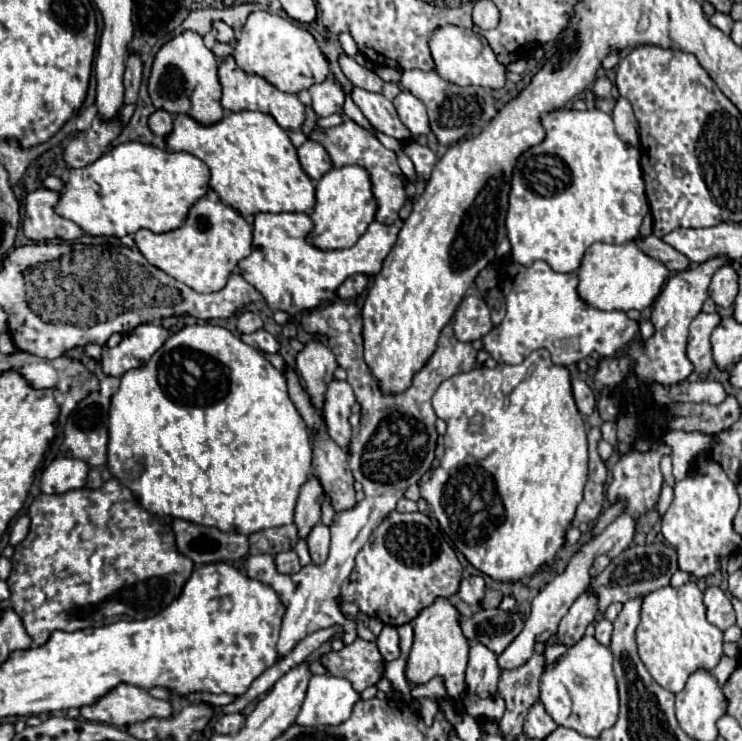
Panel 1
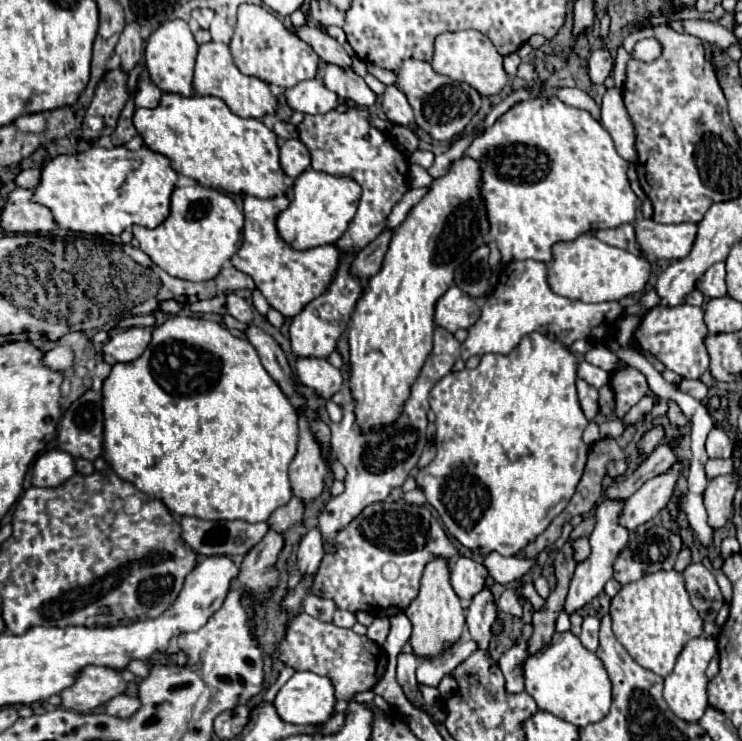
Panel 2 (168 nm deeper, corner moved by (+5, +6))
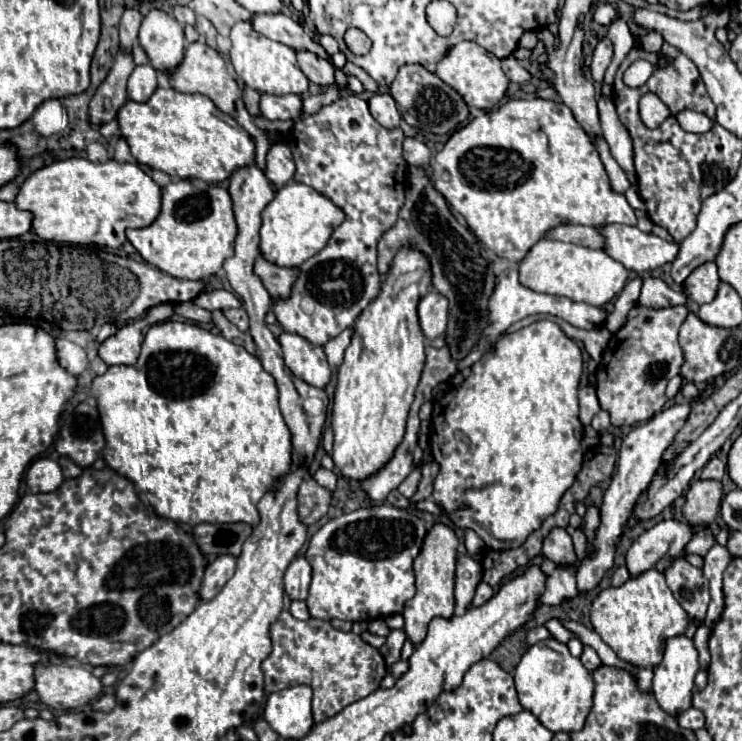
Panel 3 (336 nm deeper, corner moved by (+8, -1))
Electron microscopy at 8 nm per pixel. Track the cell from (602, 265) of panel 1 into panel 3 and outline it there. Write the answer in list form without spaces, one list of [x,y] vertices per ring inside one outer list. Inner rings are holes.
[[[540,239],[520,263],[520,283],[546,295],[560,295],[572,301],[584,301],[594,307],[604,307],[620,295],[630,279],[630,271],[614,261],[602,249],[590,249],[554,239]]]

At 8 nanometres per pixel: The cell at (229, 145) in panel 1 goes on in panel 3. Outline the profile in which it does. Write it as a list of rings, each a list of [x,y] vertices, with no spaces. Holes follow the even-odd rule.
[[[158,87],[146,103],[128,101],[118,111],[118,125],[134,159],[168,173],[172,179],[220,183],[230,179],[234,171],[256,163],[256,147],[246,129],[204,95],[186,95]]]

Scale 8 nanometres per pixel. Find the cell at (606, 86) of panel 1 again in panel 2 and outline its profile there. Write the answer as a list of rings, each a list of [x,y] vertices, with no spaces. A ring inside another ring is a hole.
[[[599,48],[589,58],[589,76],[595,84],[603,84],[613,70],[613,58],[607,48]]]

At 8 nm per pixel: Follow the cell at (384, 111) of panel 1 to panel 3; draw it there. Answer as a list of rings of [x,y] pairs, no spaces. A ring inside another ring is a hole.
[[[300,51],[298,53],[298,63],[300,63],[300,69],[304,71],[304,75],[320,85],[320,87],[330,87],[334,85],[334,65],[330,61],[324,61],[324,59],[318,59],[314,53],[310,51]]]

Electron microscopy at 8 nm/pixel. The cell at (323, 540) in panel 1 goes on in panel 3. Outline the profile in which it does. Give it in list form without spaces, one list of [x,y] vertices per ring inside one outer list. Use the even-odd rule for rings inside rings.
[[[300,555],[286,569],[286,575],[284,575],[284,591],[290,595],[290,599],[302,599],[304,601],[306,595],[308,595],[310,579],[312,579],[310,563],[306,561],[304,555]]]

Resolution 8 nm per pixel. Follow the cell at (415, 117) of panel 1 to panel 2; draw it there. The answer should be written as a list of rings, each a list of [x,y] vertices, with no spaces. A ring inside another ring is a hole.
[[[387,86],[381,96],[381,108],[393,124],[409,126],[413,122],[413,108],[409,106],[405,94],[397,86]]]

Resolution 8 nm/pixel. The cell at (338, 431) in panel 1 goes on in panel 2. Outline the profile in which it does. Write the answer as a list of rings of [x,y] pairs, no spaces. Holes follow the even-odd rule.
[[[295,358],[295,374],[305,386],[317,390],[319,394],[325,394],[325,398],[329,398],[343,386],[341,372],[325,358]]]

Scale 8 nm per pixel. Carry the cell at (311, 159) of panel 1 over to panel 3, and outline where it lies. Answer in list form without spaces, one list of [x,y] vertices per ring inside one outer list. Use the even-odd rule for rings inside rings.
[[[276,143],[270,147],[268,157],[266,157],[266,177],[276,183],[278,187],[284,187],[286,183],[290,183],[294,179],[294,157],[290,153],[290,149],[284,143]]]

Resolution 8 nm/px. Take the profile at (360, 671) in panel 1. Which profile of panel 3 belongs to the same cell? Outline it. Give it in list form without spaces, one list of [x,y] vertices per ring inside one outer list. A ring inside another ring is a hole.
[[[282,611],[270,627],[270,639],[272,653],[262,663],[266,691],[268,693],[280,691],[282,685],[286,683],[288,687],[296,683],[308,683],[314,691],[312,711],[316,725],[334,717],[346,705],[352,705],[354,701],[368,697],[374,689],[380,687],[388,671],[384,657],[380,655],[378,649],[364,643],[354,633],[334,629],[328,621],[318,619],[300,621],[294,619],[290,611]]]

